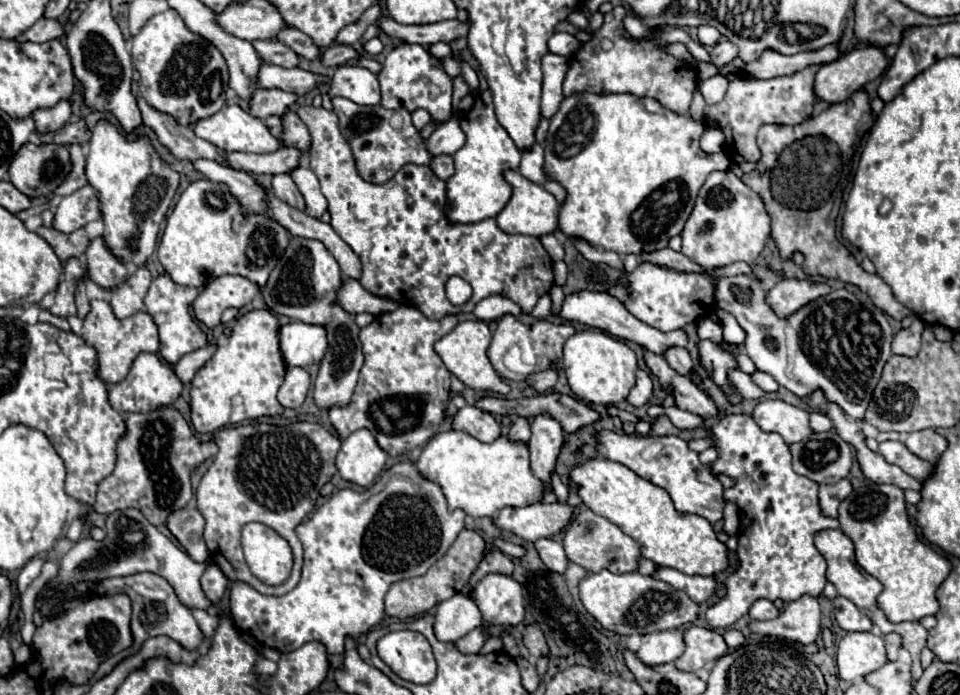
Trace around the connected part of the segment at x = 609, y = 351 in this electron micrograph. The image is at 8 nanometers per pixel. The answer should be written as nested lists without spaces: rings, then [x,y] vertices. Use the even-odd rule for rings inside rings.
[[[584,330],[572,334],[564,344],[564,372],[568,384],[576,396],[590,404],[618,404],[626,400],[628,392],[634,388],[636,378],[636,354],[622,342],[600,330]]]

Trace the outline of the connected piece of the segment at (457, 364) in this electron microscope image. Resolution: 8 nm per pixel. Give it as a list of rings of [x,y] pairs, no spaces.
[[[462,320],[446,336],[442,336],[434,344],[434,350],[442,358],[444,366],[458,380],[462,380],[466,386],[470,386],[474,390],[494,390],[498,394],[508,394],[510,386],[494,372],[494,368],[492,368],[492,364],[486,356],[486,348],[490,346],[490,336],[492,336],[492,332],[488,330],[486,322],[482,322],[482,320]]]

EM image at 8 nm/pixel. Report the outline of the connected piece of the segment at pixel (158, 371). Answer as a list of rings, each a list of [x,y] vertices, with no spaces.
[[[144,352],[140,354],[126,380],[120,382],[120,384],[114,384],[110,386],[110,404],[114,410],[126,414],[126,412],[138,412],[138,414],[146,414],[146,412],[152,412],[152,410],[158,410],[158,408],[166,408],[166,406],[172,406],[178,396],[182,394],[184,390],[184,384],[180,382],[180,378],[174,374],[174,370],[156,354],[150,354],[150,352]]]

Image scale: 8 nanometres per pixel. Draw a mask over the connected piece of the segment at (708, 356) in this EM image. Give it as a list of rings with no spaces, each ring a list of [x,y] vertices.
[[[702,340],[698,342],[698,354],[700,354],[700,362],[702,366],[710,372],[710,378],[722,388],[722,392],[728,396],[730,402],[740,402],[742,398],[728,386],[726,376],[732,368],[736,368],[736,360],[734,354],[722,350],[718,344]]]

